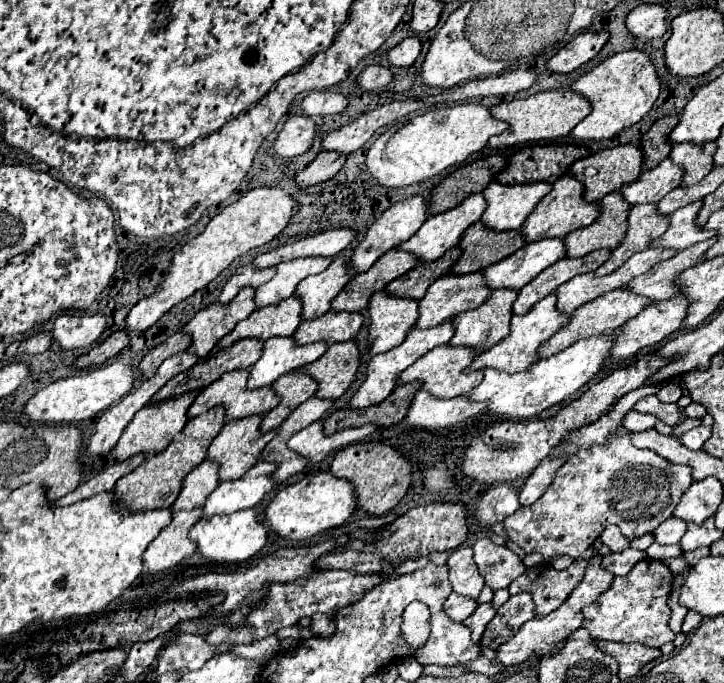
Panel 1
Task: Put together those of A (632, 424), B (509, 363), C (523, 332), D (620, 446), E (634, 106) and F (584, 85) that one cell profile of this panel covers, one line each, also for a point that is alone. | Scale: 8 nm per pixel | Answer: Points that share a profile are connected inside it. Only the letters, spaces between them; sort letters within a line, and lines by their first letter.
A
B C
D
E F

